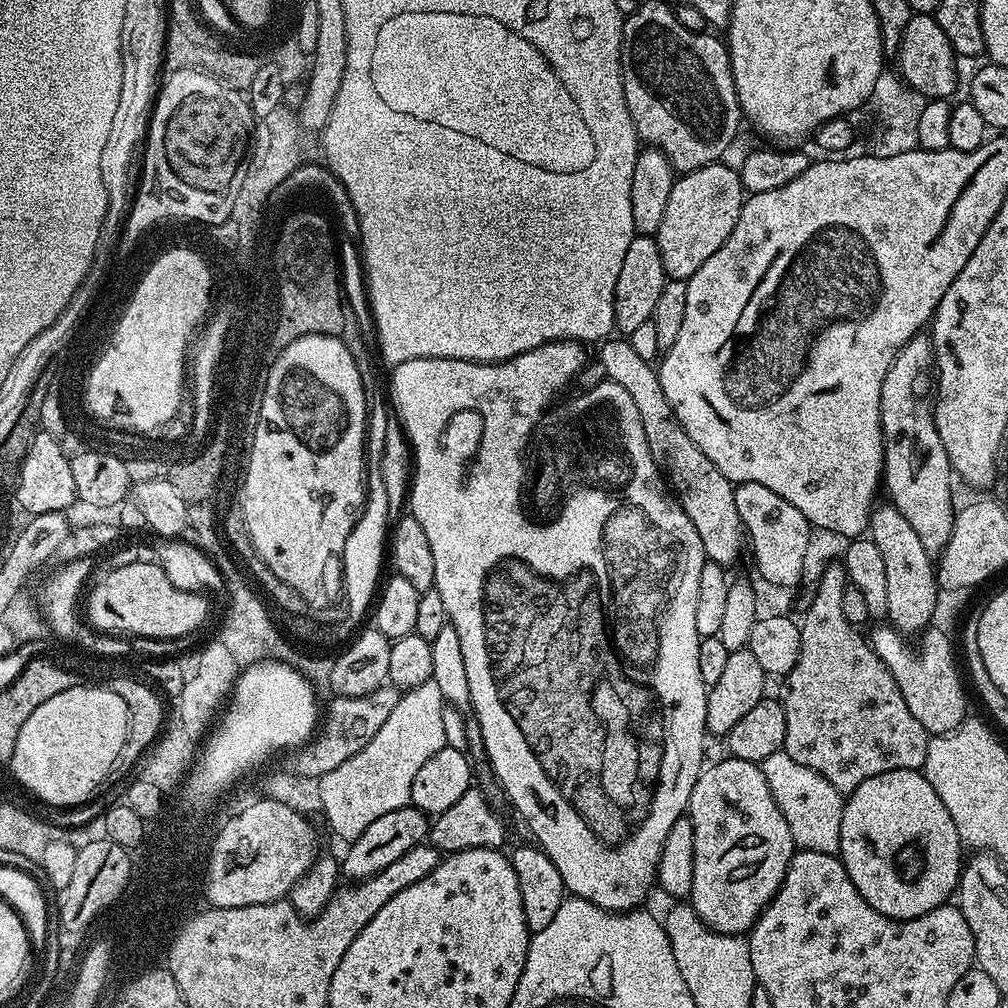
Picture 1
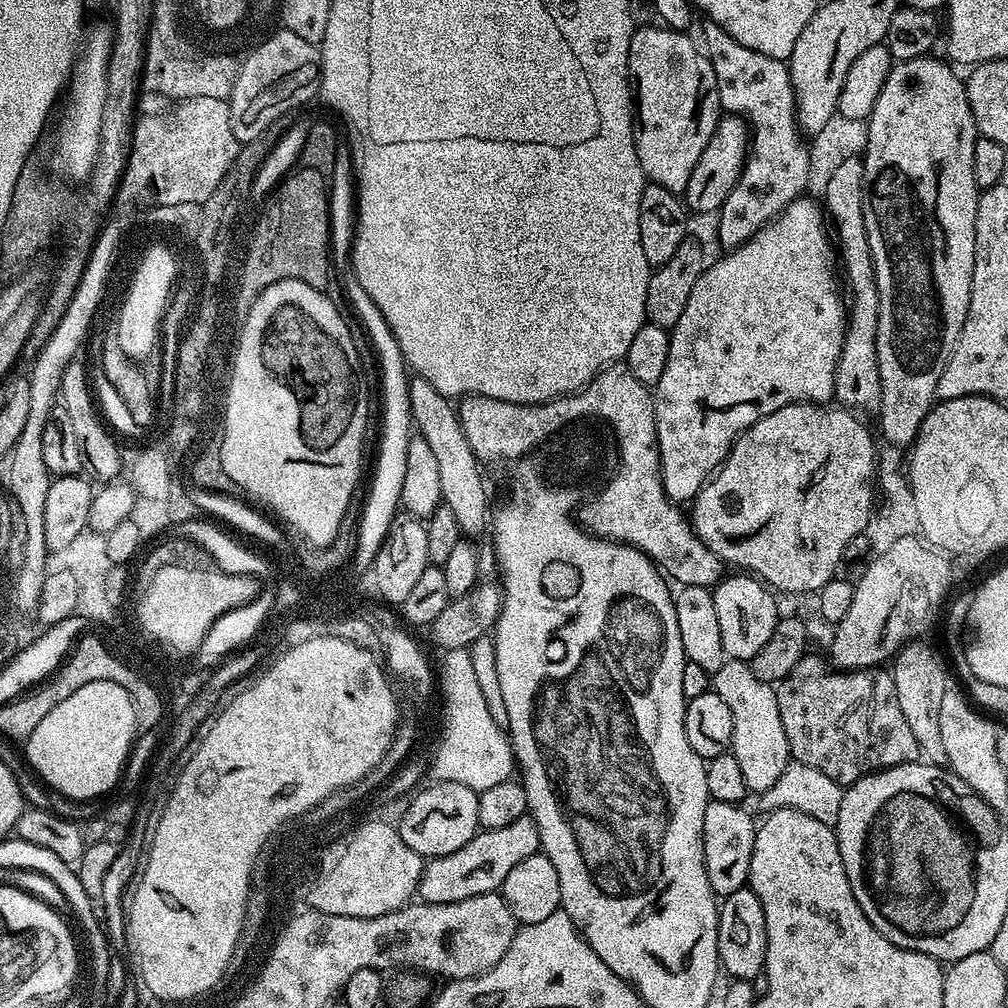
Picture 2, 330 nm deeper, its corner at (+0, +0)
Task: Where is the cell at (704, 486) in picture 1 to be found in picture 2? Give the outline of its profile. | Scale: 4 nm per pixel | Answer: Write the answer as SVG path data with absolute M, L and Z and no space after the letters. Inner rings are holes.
M623 363L609 364L584 388L568 392L565 396L555 396L541 404L515 404L498 398L466 396L459 401L458 411L470 450L474 450L477 460L486 466L510 464L516 459L523 461L533 449L563 431L568 420L582 420L590 416L609 420L613 434L620 439L620 465L612 477L607 477L608 485L593 500L588 498L581 503L579 523L593 537L623 542L640 549L673 581L676 579L677 585L712 588L720 583L726 572L724 561L719 560L696 537L685 509L683 512L680 509L683 507L671 500L664 489L653 393L649 385L638 382Z

